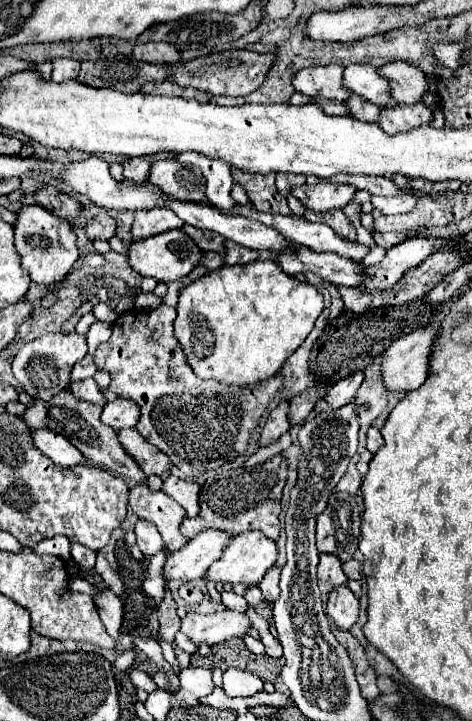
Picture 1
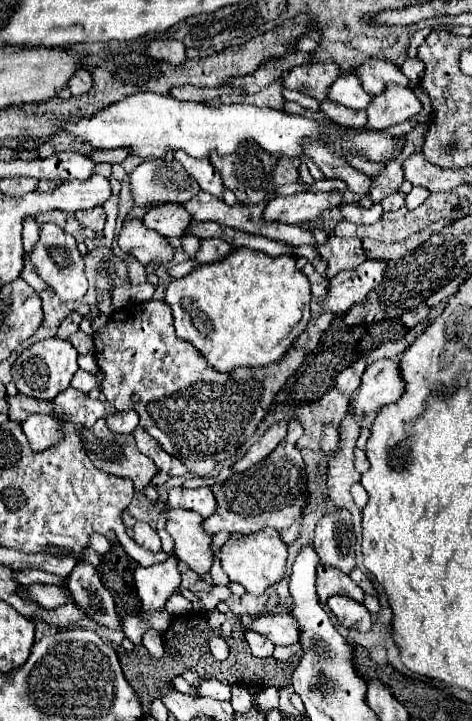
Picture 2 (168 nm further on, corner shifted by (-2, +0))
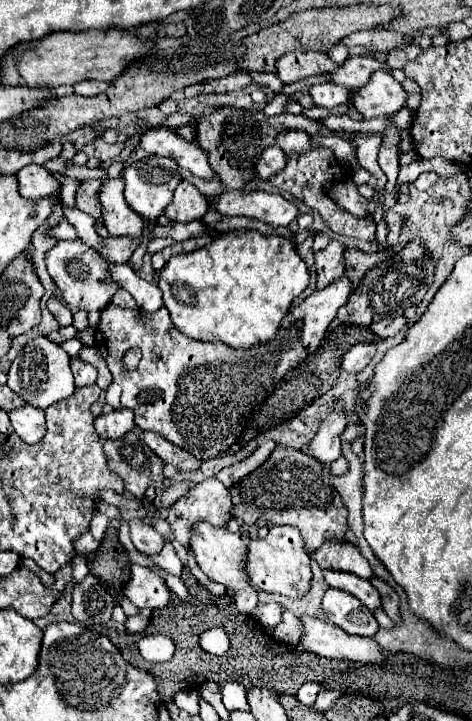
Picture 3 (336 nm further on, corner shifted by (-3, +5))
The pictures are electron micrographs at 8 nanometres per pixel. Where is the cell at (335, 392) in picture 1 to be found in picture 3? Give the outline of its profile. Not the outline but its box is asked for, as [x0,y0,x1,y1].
[342,343,376,375]

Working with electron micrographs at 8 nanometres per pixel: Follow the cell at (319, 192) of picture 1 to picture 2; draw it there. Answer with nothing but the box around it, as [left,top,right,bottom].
[263,192,343,224]

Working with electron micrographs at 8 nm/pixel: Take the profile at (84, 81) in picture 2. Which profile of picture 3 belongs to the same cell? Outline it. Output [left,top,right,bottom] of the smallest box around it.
[74,81,108,95]

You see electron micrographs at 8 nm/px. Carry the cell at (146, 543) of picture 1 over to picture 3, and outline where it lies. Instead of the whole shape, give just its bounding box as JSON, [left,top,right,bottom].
[128,517,166,555]

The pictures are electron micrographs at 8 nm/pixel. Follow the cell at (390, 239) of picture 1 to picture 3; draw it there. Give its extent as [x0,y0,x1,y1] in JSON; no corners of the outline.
[344,249,392,287]

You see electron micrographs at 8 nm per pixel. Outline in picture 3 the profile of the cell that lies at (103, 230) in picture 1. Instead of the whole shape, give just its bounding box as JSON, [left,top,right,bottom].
[76,179,104,227]

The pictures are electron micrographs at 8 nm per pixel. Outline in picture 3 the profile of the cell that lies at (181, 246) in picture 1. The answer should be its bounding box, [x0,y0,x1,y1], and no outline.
[100,179,144,241]

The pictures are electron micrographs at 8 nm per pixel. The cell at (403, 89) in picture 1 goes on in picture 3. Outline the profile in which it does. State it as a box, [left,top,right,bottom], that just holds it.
[330,57,390,89]

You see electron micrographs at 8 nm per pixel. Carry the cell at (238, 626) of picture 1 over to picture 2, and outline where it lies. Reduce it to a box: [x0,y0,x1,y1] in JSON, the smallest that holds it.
[253,614,299,646]

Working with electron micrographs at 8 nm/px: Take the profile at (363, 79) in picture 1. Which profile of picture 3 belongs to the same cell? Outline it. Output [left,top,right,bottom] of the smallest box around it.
[310,83,352,109]

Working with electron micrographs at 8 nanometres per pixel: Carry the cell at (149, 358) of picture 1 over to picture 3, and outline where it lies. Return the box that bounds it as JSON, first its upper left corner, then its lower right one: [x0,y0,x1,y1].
[96,275,354,461]

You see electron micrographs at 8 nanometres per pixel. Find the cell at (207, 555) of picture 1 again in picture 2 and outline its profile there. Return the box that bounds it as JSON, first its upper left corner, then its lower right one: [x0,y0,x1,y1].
[133,556,181,612]

